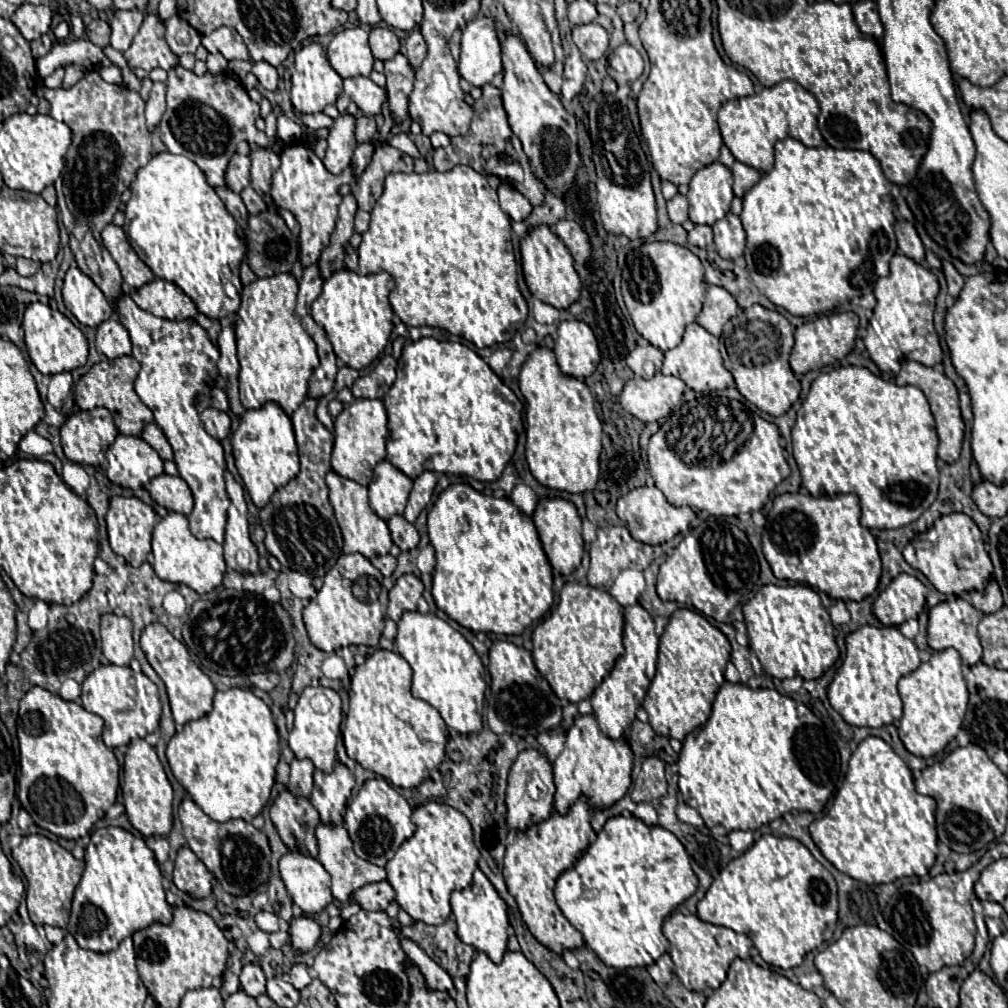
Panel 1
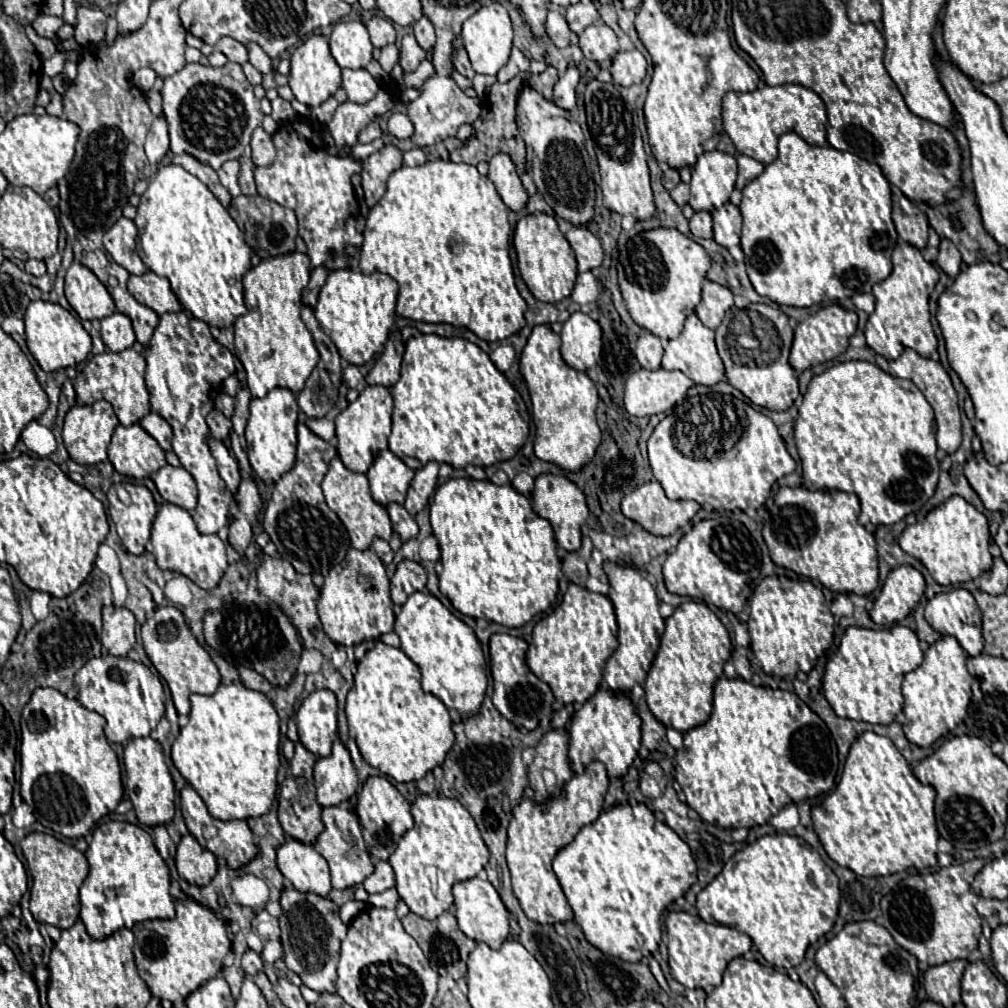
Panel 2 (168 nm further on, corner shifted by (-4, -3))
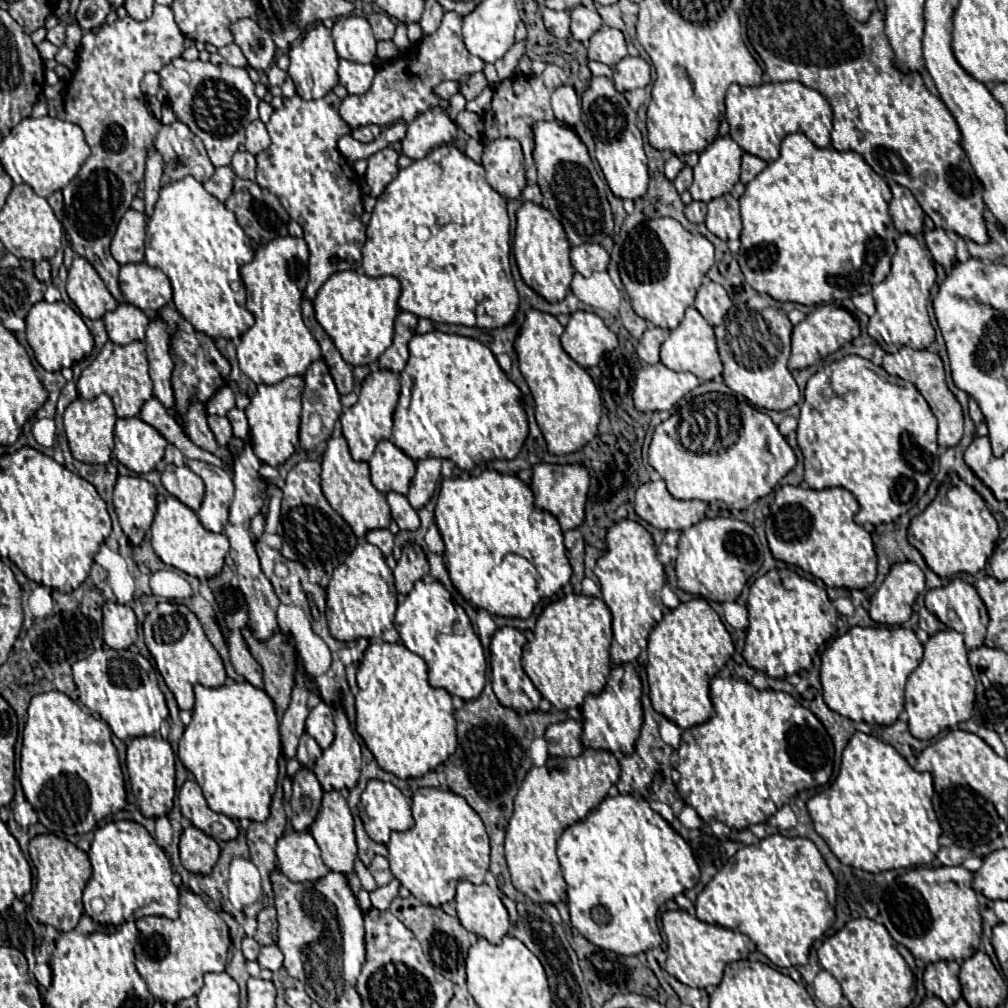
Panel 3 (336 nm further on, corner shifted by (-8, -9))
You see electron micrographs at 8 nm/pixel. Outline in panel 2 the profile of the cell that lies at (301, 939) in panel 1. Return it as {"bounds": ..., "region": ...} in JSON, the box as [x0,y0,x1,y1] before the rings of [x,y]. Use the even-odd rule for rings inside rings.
{"bounds":[280,885,348,993],"region":[[[286,885],[280,895],[280,907],[280,929],[286,967],[302,979],[304,987],[314,989],[316,993],[336,993],[336,965],[340,959],[340,943],[348,931],[348,925],[340,919],[338,905],[328,897],[302,893],[292,885]]]}

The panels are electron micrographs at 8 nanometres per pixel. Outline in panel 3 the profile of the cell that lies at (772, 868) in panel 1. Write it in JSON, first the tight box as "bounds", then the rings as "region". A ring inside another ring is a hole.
{"bounds":[696,835,836,967],"region":[[[770,835],[738,853],[698,893],[696,917],[748,935],[776,967],[798,967],[808,961],[814,941],[832,927],[836,913],[836,879],[810,839]]]}

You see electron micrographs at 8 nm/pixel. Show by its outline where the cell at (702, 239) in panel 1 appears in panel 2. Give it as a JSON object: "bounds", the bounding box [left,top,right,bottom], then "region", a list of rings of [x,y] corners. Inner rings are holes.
{"bounds":[690,211,712,239],"region":[[[696,211],[690,219],[690,231],[696,237],[710,239],[712,237],[712,217],[708,211]]]}

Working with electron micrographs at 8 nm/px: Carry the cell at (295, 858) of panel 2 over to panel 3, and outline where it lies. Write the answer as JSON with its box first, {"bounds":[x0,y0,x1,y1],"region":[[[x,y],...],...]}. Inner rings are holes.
{"bounds":[276,833,328,883],"region":[[[290,833],[276,845],[278,869],[294,883],[320,881],[328,869],[320,859],[320,849],[310,833]]]}

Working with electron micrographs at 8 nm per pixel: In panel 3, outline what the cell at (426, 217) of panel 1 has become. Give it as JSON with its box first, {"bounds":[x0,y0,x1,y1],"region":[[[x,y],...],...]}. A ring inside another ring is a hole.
{"bounds":[362,145,518,329],"region":[[[442,145],[436,147],[432,153],[428,153],[424,159],[414,161],[410,167],[400,169],[394,181],[384,189],[384,193],[378,197],[376,207],[372,211],[372,219],[366,229],[366,243],[362,249],[362,267],[368,277],[380,277],[380,275],[392,275],[400,281],[402,285],[402,295],[400,295],[400,309],[414,313],[416,317],[426,317],[434,323],[454,323],[454,325],[466,325],[466,327],[480,327],[480,329],[500,329],[510,325],[516,319],[518,313],[518,293],[514,287],[512,271],[510,271],[510,219],[506,213],[506,199],[496,193],[488,181],[484,167],[470,161],[462,151],[458,151],[454,145]],[[424,229],[424,235],[418,235],[418,231]]]}

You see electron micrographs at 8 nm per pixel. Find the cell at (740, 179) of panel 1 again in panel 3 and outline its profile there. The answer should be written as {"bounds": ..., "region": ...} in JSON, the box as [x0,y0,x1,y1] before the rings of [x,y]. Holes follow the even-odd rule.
{"bounds":[740,153,766,185],"region":[[[744,153],[742,155],[742,175],[740,175],[740,181],[746,185],[750,183],[762,169],[766,169],[766,161],[762,161],[760,157],[754,157],[750,153]]]}

